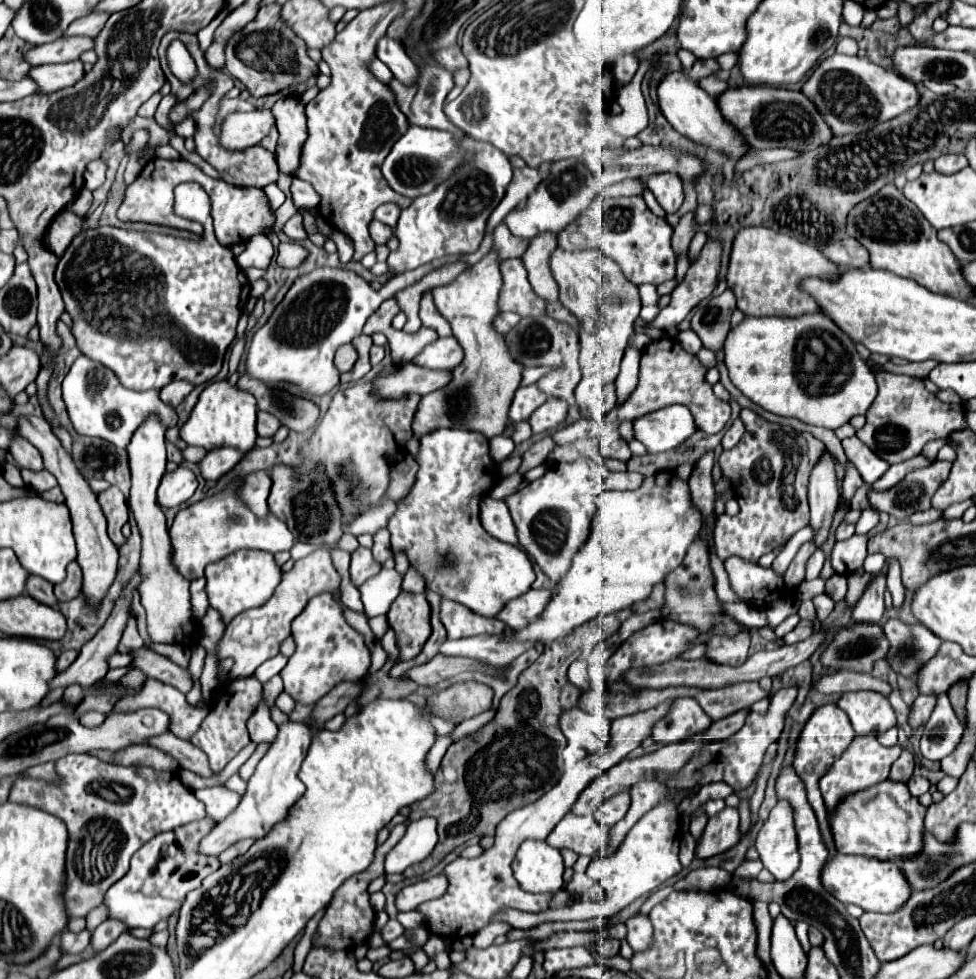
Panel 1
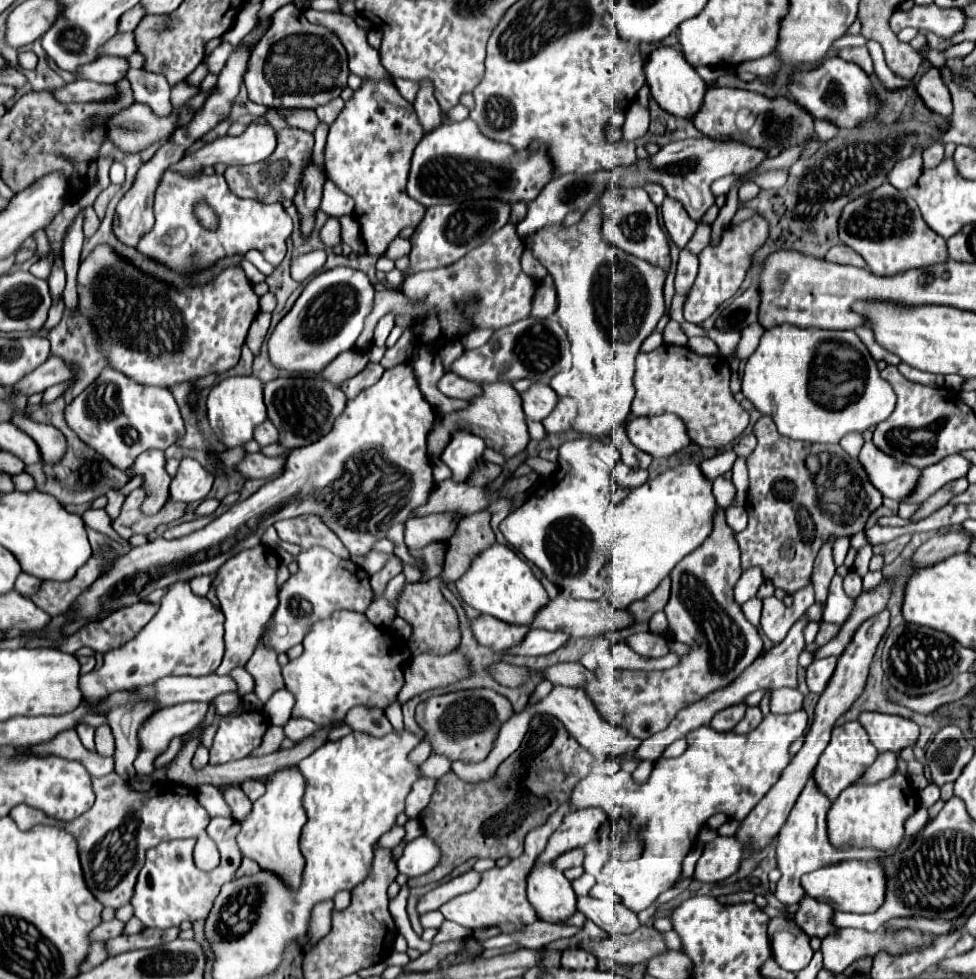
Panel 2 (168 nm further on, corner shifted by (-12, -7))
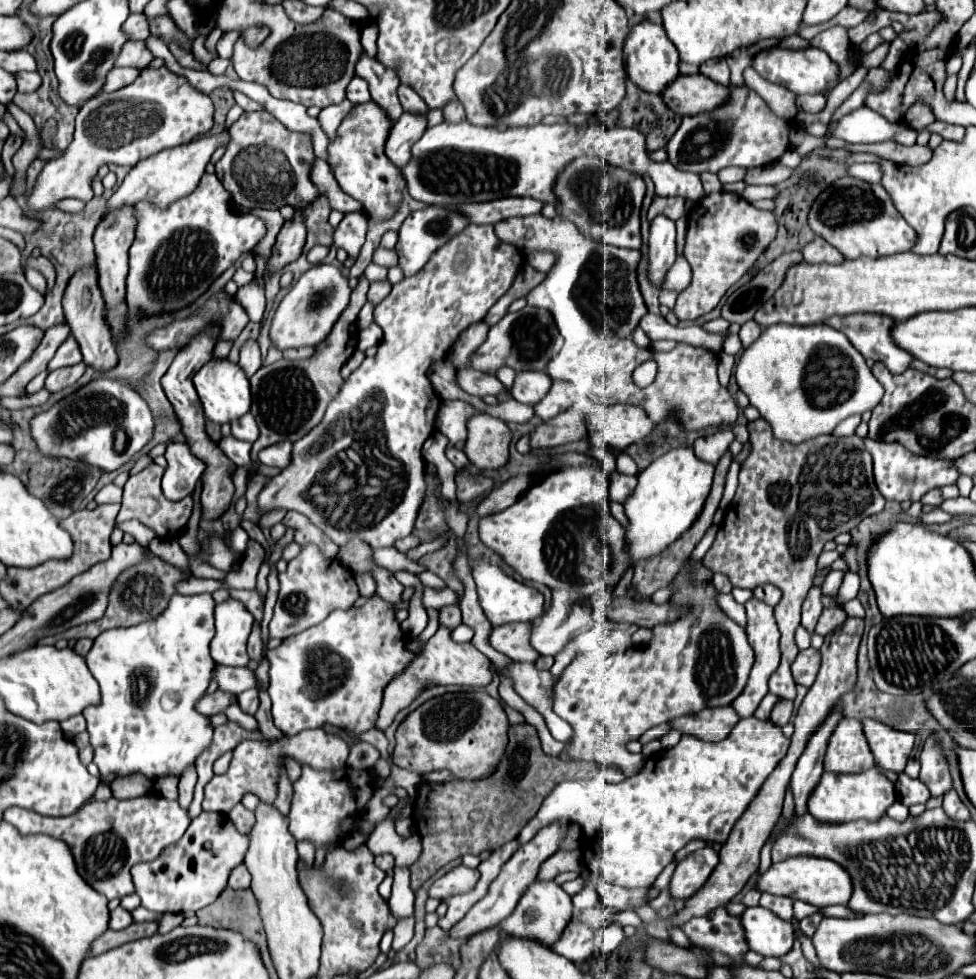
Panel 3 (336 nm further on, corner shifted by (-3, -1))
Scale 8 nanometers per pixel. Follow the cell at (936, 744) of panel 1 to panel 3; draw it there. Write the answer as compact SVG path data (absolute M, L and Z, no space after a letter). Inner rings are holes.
M930 734L930 738L926 740L920 754L920 764L922 764L922 770L918 778L928 786L932 796L942 796L952 788L948 758L942 752L942 746L936 734Z

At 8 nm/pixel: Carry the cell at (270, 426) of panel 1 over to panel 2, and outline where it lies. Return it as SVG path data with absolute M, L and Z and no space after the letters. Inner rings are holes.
M265 420L263 424L259 424L259 426L255 428L253 440L255 440L259 446L267 446L267 444L275 444L275 442L277 442L277 432L275 432L275 426L271 424L271 420Z

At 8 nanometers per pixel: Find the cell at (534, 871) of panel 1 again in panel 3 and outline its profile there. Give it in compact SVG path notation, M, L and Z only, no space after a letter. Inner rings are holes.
M536 880L526 888L526 892L518 900L514 912L506 920L502 920L498 924L498 928L512 936L536 938L536 940L552 946L560 938L560 934L566 928L566 924L570 922L570 918L572 918L572 902L570 902L570 896L562 890L562 886L556 884L554 880Z

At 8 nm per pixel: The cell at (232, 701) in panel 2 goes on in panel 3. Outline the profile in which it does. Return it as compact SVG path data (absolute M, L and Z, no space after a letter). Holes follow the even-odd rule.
M232 702L232 704L224 710L224 714L226 714L228 720L232 720L232 722L236 722L236 724L240 724L240 726L246 726L248 730L258 730L258 722L256 722L256 718L244 714L242 708L238 706L238 702Z

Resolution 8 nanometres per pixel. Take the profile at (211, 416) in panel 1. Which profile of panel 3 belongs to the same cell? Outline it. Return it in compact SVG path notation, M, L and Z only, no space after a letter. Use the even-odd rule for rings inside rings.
M212 358L194 376L194 386L196 386L196 392L198 392L200 400L202 400L206 418L216 422L216 424L232 422L234 418L240 418L240 416L244 416L250 410L252 398L250 398L248 376L244 374L244 370L238 364L232 364L230 360L216 360L216 358Z

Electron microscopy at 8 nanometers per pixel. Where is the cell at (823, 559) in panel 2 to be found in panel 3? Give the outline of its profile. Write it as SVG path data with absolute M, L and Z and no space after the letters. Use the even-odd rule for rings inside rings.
M812 586L812 588L808 590L808 596L806 596L804 604L802 604L802 626L808 628L808 632L814 630L814 626L816 626L816 622L818 622L818 616L820 616L820 612L822 612L822 602L820 602L820 598L822 598L820 586Z

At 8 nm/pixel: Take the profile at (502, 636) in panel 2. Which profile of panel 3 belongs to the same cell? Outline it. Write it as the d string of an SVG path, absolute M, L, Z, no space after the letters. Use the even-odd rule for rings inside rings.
M502 624L502 626L492 626L490 632L490 646L504 656L512 658L514 662L536 662L538 652L530 646L530 624Z

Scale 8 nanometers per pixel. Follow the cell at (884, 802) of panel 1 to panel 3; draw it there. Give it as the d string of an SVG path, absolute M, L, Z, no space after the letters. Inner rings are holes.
M874 766L858 774L824 772L822 782L816 786L808 800L808 812L818 818L818 822L852 822L860 818L866 818L868 822L878 822L894 802L894 784L884 776L880 768Z

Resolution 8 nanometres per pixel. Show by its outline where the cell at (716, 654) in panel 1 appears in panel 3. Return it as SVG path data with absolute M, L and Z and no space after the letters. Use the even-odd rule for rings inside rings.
M686 560L680 572L674 576L674 594L670 602L676 606L694 604L694 612L690 610L690 614L686 614L686 618L678 618L678 622L664 622L654 626L654 640L646 648L632 648L624 654L604 654L598 658L578 654L562 672L554 690L554 712L572 724L574 736L568 750L560 758L592 760L602 766L618 766L626 776L634 776L642 770L645 758L642 753L630 753L626 749L628 740L638 740L648 728L700 712L702 708L728 706L738 694L742 694L754 664L754 650L748 644L744 628L728 618L718 606L718 590L714 584L696 582L692 578L692 566L694 560Z

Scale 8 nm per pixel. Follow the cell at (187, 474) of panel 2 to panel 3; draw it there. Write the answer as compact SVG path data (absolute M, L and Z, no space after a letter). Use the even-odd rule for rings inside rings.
M170 442L164 454L168 466L162 478L162 492L168 500L190 496L204 472L204 462L190 454L186 442Z

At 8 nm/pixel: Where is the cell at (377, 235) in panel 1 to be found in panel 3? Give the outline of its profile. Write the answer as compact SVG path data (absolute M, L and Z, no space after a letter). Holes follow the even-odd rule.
M378 246L376 252L374 252L374 262L380 264L380 266L390 268L390 266L398 264L398 254L396 254L396 250L388 250L388 248Z

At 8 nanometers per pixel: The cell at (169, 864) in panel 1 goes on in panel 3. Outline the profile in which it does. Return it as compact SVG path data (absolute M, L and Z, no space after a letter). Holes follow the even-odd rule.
M202 812L190 822L184 836L176 844L166 846L156 860L132 866L132 880L136 894L140 896L140 904L156 914L176 914L186 908L196 912L212 904L224 890L230 870L242 864L246 850L248 838L236 830L226 814Z

